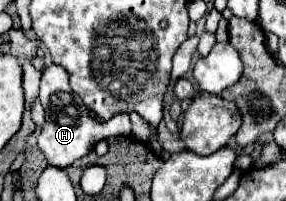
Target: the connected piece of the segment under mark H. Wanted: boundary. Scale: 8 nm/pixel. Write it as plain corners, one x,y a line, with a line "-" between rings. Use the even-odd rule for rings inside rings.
56,64
46,66
42,72
40,102
46,110
46,122
44,122
44,130
38,134
38,146
46,156
48,164
56,168
68,168
74,164
74,160
86,156
90,152
92,138
102,140
108,136
128,136
132,132
132,122
128,114
116,114
108,122
98,122
96,118
92,118
84,108
84,102
72,92
66,70

